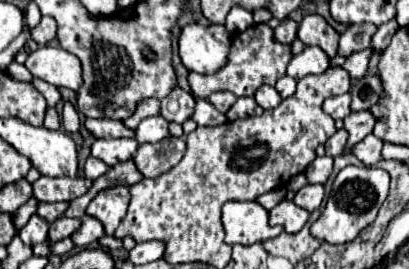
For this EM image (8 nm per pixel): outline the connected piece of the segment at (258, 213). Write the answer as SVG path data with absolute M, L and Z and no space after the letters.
M225 202L221 220L227 244L265 242L283 232L283 228L269 224L269 212L257 202Z

